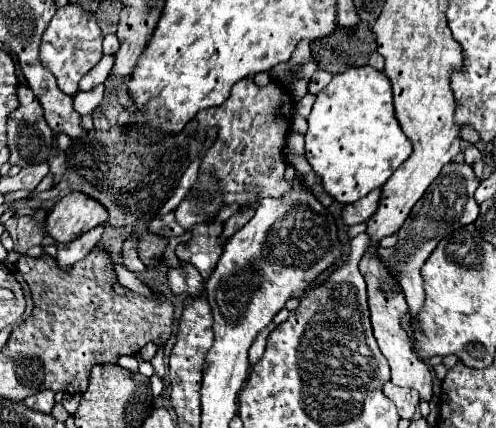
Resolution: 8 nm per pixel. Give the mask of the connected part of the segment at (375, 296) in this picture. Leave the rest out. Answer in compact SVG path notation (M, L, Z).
M372 254L372 256L362 256L360 260L360 272L366 280L366 292L368 292L368 306L370 306L370 322L374 328L374 338L378 342L380 352L390 364L392 370L392 384L396 386L406 386L414 388L420 394L420 400L430 402L432 400L432 374L426 366L424 360L420 360L414 352L414 342L408 336L408 330L402 326L404 320L408 318L408 304L404 300L404 292L400 290L398 282L388 274L386 266L382 260Z

